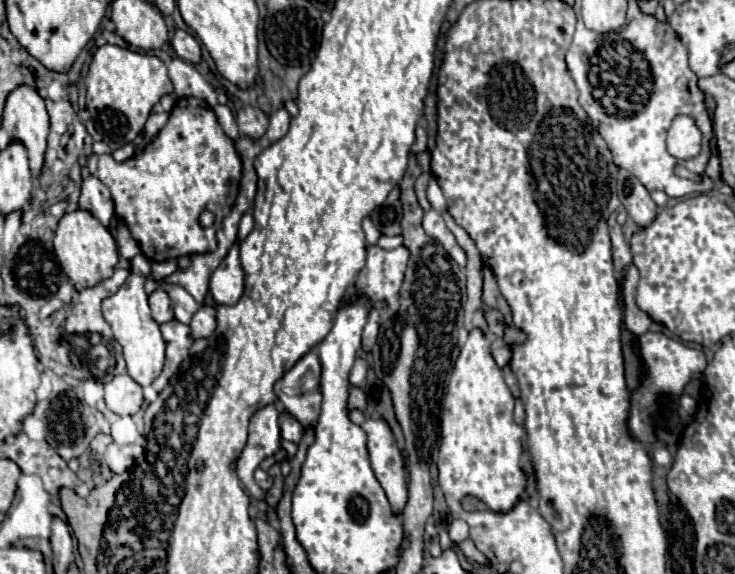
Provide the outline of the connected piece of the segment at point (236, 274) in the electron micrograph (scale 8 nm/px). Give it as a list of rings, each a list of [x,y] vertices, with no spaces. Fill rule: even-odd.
[[[233,244],[229,256],[219,264],[209,280],[211,296],[217,304],[237,304],[243,294],[243,268],[239,262],[239,244]]]

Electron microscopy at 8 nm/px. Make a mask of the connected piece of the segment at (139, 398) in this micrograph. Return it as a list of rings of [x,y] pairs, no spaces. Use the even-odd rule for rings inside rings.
[[[119,374],[105,384],[105,402],[111,412],[119,416],[131,416],[143,404],[143,390],[129,374]]]

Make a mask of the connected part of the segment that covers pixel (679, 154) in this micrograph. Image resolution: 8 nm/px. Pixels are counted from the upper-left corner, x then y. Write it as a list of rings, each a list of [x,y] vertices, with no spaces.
[[[677,116],[667,132],[667,152],[677,160],[695,158],[701,152],[703,134],[693,116]]]

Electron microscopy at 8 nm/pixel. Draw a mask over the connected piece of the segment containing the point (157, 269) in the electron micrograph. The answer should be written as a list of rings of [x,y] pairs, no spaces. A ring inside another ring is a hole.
[[[165,260],[165,262],[153,262],[151,274],[147,278],[155,280],[155,282],[163,282],[167,276],[171,276],[177,270],[177,262],[175,260]]]

